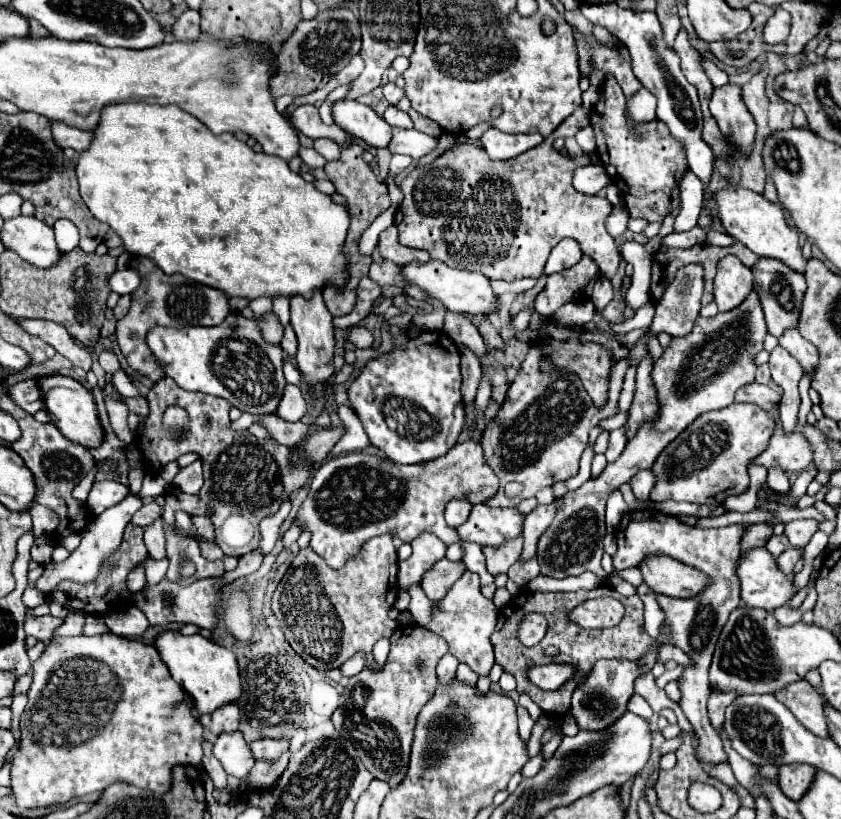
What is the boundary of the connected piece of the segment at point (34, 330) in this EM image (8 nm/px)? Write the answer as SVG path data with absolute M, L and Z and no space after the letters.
M24 319L18 323L30 335L38 335L42 341L50 343L60 355L64 355L68 361L72 361L72 365L82 367L84 371L90 371L92 355L84 347L80 347L62 325L52 323L52 321L42 321L42 319Z

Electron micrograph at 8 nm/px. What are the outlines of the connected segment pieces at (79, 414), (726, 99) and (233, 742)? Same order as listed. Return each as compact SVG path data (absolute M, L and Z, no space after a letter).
M52 375L52 377L44 377L40 379L40 387L42 387L42 395L46 401L46 411L52 417L52 423L62 431L62 435L74 443L82 443L82 447L98 447L104 441L104 429L100 425L98 419L98 407L94 401L94 395L90 393L90 389L86 389L82 383L64 377L64 375Z
M732 83L714 89L710 99L710 113L718 121L718 127L726 139L736 147L736 151L740 155L750 155L756 125L742 101L742 89Z
M240 731L230 733L230 735L226 735L226 733L220 735L214 743L214 755L222 763L224 771L238 779L244 779L250 773L252 765L256 763L252 757L252 751Z

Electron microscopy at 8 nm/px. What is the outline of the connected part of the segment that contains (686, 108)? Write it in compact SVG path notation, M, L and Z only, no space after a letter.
M616 3L584 4L580 6L580 12L590 22L602 25L614 37L618 37L626 45L626 49L630 51L630 57L632 57L634 65L644 63L644 69L634 69L634 75L638 79L642 79L642 85L656 95L656 99L658 99L658 119L664 121L670 127L670 133L686 147L690 169L704 183L704 187L708 191L708 183L712 179L714 155L712 155L712 149L700 137L700 133L702 133L702 111L700 111L698 93L696 93L696 87L692 83L688 83L688 79L682 75L676 51L664 41L662 27L660 27L660 21L658 21L656 13L622 9Z

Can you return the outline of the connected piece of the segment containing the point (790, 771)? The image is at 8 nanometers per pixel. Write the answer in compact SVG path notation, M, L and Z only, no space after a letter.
M790 763L786 767L780 767L780 789L792 801L802 799L806 787L810 787L814 781L814 775L816 767L810 767L806 763Z

